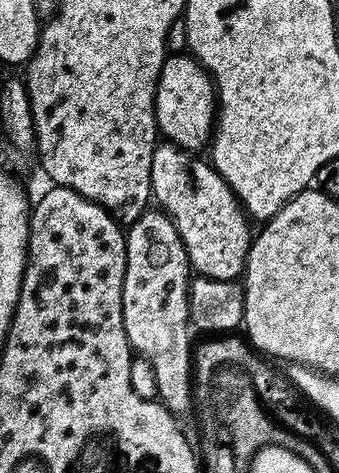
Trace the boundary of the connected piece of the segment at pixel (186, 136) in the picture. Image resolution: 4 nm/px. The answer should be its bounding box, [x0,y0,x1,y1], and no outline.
[156,55,218,151]

